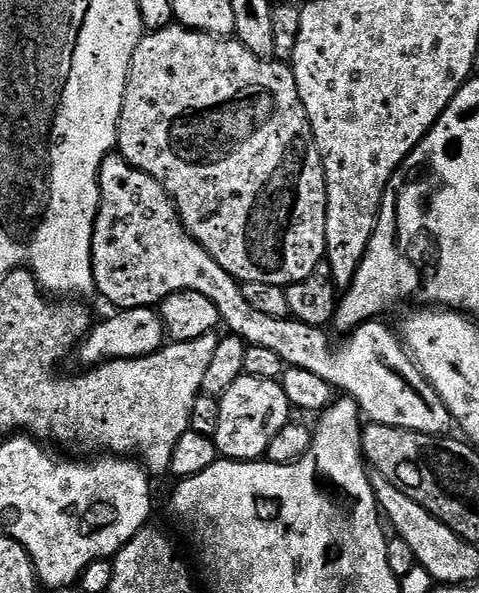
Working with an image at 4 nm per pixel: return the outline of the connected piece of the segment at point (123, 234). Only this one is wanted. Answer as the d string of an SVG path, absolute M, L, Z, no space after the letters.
M117 153L108 155L99 170L99 208L93 225L91 260L96 292L100 296L103 294L112 303L112 308L155 307L173 293L205 293L205 297L209 297L209 301L217 305L222 326L227 326L226 330L230 334L238 336L248 347L262 345L265 349L272 350L277 353L277 357L281 357L287 367L309 369L309 373L325 377L325 381L329 381L336 392L353 399L360 412L370 422L430 435L447 435L450 427L453 427L451 414L447 412L437 389L433 389L430 381L423 376L418 364L411 358L410 351L404 347L402 338L392 328L391 332L383 321L363 323L344 338L347 339L344 343L334 347L324 328L310 327L290 317L269 317L266 313L253 309L239 280L225 269L221 269L221 265L217 265L217 261L213 261L209 252L187 232L177 213L175 202L169 197L169 193L165 193L163 186L153 181L149 173L142 173L141 170L129 166Z

